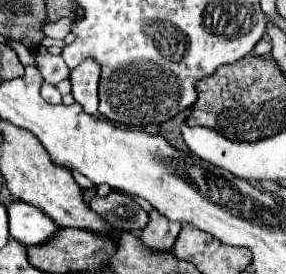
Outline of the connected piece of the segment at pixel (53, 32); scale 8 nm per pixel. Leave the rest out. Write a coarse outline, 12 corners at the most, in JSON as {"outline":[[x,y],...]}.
{"outline":[[62,18],[58,22],[48,22],[42,32],[48,38],[64,40],[70,32],[72,20]]}

